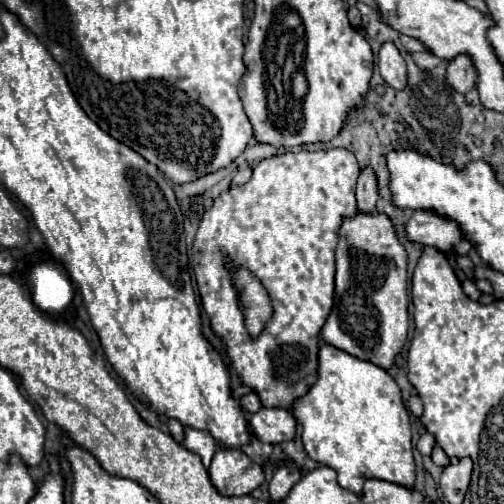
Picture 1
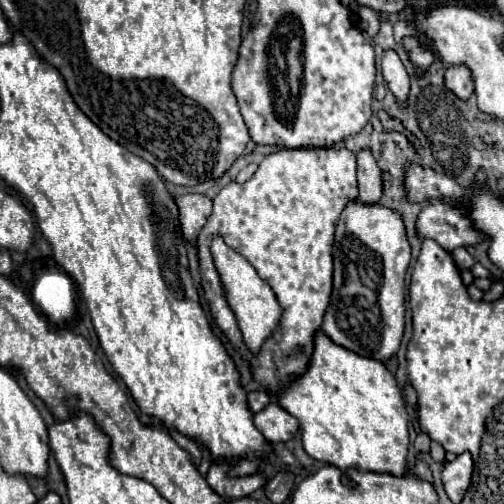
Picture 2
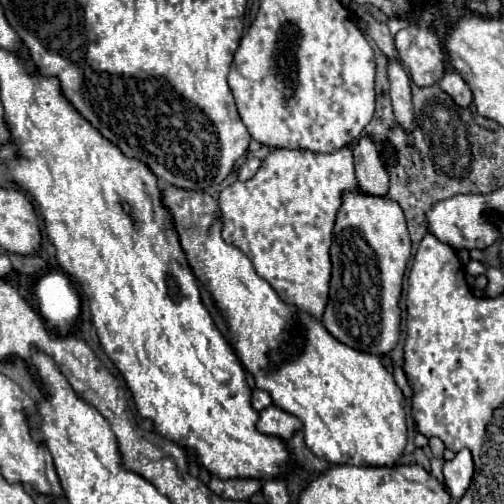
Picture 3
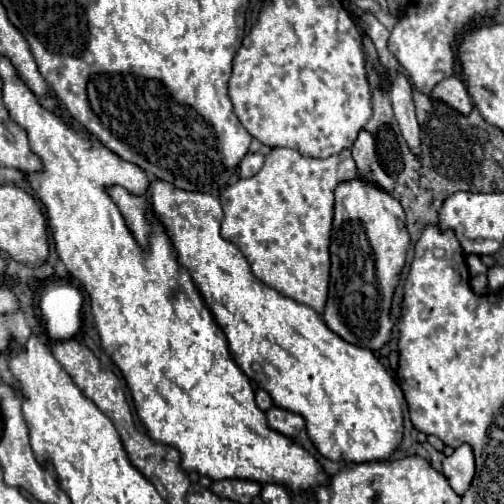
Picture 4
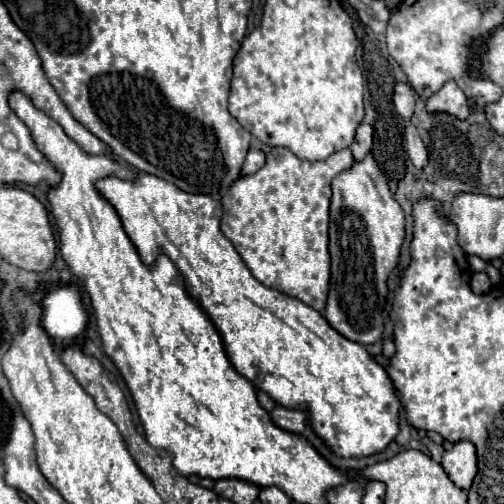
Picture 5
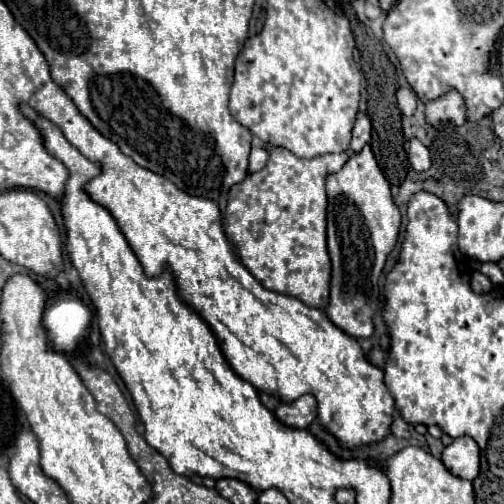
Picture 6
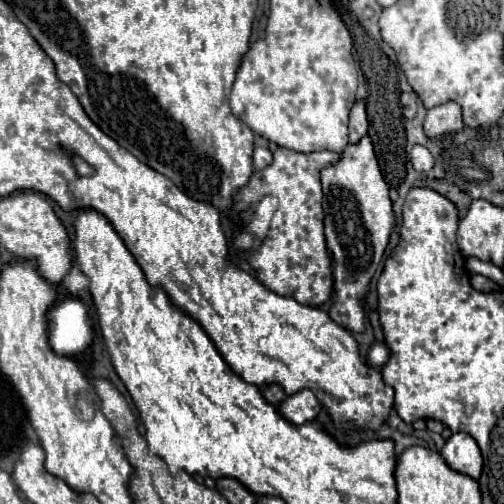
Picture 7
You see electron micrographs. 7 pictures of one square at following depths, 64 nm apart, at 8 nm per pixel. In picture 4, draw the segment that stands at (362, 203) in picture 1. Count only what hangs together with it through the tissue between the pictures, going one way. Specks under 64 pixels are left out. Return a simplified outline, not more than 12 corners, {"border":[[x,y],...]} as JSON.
{"border":[[362,130],[352,146],[360,178],[392,190],[394,180],[382,170],[374,138]]}

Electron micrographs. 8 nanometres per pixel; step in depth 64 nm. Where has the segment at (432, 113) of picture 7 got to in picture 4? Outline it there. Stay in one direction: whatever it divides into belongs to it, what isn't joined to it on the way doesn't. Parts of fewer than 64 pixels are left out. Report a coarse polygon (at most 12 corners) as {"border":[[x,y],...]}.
{"border":[[448,76],[434,86],[440,96],[458,112],[468,114],[472,100],[458,76]]}

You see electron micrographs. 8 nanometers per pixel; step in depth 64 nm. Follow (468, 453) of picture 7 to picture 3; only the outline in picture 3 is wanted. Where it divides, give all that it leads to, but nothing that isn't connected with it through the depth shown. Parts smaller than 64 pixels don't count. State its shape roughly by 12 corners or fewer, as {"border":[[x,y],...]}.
{"border":[[468,448],[444,462],[444,482],[456,502],[468,490],[474,464]]}

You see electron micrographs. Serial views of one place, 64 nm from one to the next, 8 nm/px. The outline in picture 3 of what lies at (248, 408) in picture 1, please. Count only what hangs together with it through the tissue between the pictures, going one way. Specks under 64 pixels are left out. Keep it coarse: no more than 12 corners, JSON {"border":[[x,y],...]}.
{"border":[[252,392],[252,406],[256,412],[262,412],[270,404],[268,392]]}

